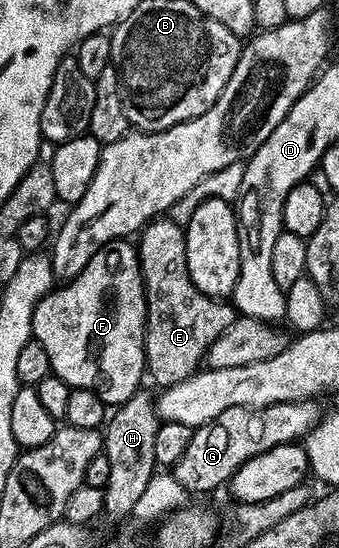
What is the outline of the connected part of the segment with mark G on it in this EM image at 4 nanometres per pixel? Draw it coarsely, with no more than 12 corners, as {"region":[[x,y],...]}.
{"region":[[312,398],[229,406],[192,431],[173,465],[187,494],[230,481],[249,458],[302,441]]}

